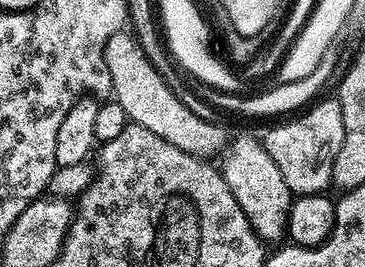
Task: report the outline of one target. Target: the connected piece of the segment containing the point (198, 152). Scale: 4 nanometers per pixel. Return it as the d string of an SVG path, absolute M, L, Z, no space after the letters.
M122 31L107 39L105 62L107 71L111 71L113 93L119 107L123 107L132 124L147 127L147 131L155 131L159 139L175 143L179 151L187 151L191 155L206 159L216 158L227 144L224 127L200 117L191 106L184 105L177 98L176 91L161 78L160 71L148 60L152 61L132 32Z

